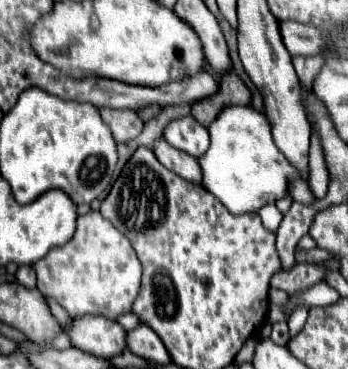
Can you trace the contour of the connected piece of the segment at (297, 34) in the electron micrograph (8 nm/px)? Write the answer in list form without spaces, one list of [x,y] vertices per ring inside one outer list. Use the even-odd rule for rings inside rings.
[[[284,20],[280,22],[280,30],[282,40],[292,56],[314,56],[330,44],[330,38],[314,24]]]

